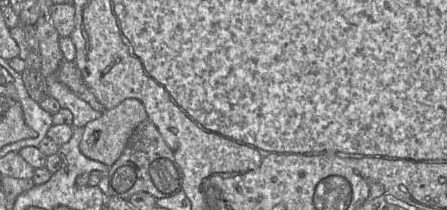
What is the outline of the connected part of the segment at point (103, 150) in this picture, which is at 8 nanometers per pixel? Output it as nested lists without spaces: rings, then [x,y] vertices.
[[[127,98],[111,109],[106,109],[101,116],[84,126],[80,142],[80,151],[89,159],[112,166],[123,153],[134,129],[148,118],[143,103],[136,98]]]

